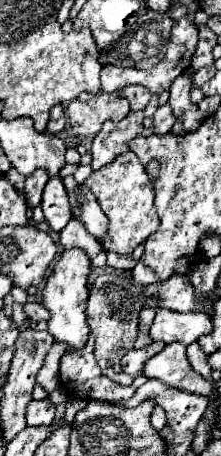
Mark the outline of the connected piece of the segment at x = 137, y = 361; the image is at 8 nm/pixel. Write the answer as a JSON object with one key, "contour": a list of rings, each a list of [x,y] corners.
{"contour":[[[154,341],[154,343],[150,343],[150,345],[144,347],[144,349],[132,349],[130,353],[126,353],[126,355],[122,357],[122,371],[128,373],[128,375],[132,375],[132,377],[140,375],[144,363],[146,363],[152,355],[156,355],[164,345],[166,345],[166,343],[162,343],[162,341]]]}

